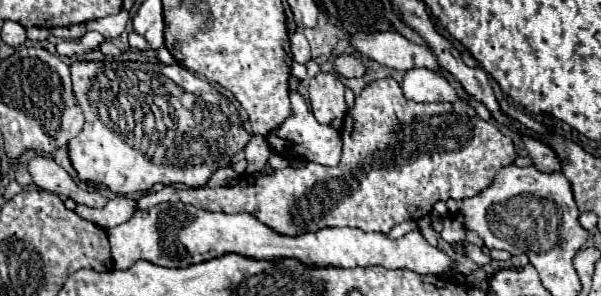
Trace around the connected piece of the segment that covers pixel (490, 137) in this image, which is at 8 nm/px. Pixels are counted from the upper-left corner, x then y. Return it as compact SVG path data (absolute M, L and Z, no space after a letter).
M392 77L372 81L362 89L354 109L346 113L340 131L344 139L344 151L336 167L324 167L316 163L304 163L300 167L290 165L286 169L274 171L274 175L262 175L260 179L252 175L240 175L234 185L216 189L202 187L176 191L172 187L164 187L162 191L142 195L136 203L136 209L144 211L162 201L182 201L194 207L204 207L206 211L248 211L282 235L302 235L322 227L358 227L364 231L384 233L402 221L418 221L430 215L436 201L478 195L494 181L494 175L502 167L514 163L516 159L512 139L500 133L494 123L480 119L466 101L412 103L404 97L398 81Z

